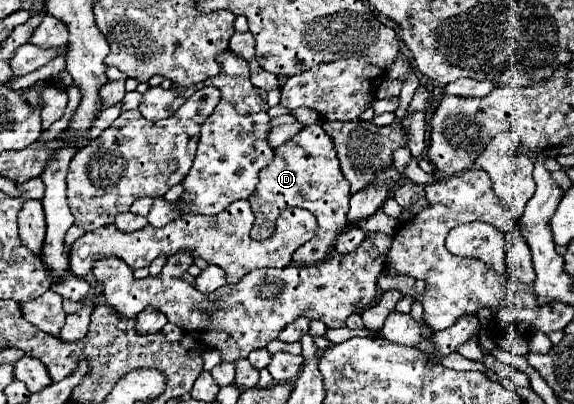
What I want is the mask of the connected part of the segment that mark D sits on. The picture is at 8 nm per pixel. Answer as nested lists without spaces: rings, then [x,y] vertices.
[[[319,124],[305,126],[297,136],[293,136],[283,146],[275,148],[275,158],[269,166],[259,172],[259,184],[251,194],[251,210],[255,214],[255,228],[251,228],[253,240],[267,240],[273,236],[275,220],[287,206],[297,206],[313,212],[319,222],[319,232],[295,252],[295,264],[317,264],[327,260],[337,236],[347,228],[349,210],[349,182],[343,178],[333,140]]]

